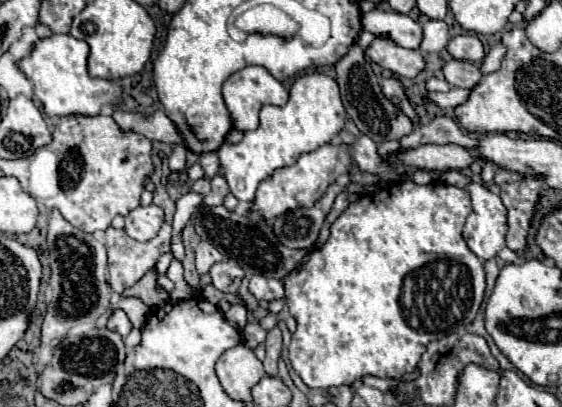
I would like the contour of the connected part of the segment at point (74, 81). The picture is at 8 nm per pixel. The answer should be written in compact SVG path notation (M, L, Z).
M52 34L34 44L32 54L20 60L20 70L36 84L36 96L44 104L48 116L98 116L104 106L122 104L124 88L116 80L90 78L88 74L90 46L70 34Z

